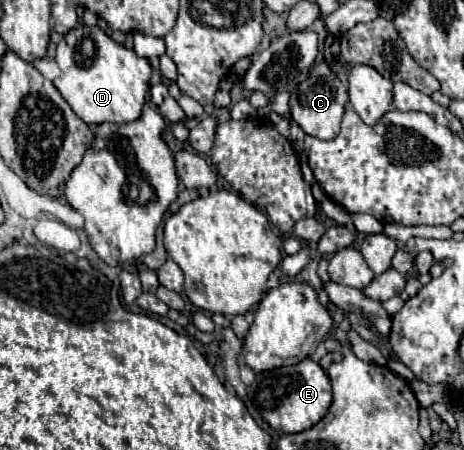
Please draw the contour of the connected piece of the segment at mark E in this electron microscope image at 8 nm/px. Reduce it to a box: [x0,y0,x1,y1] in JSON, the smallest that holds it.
[248,360,332,434]

